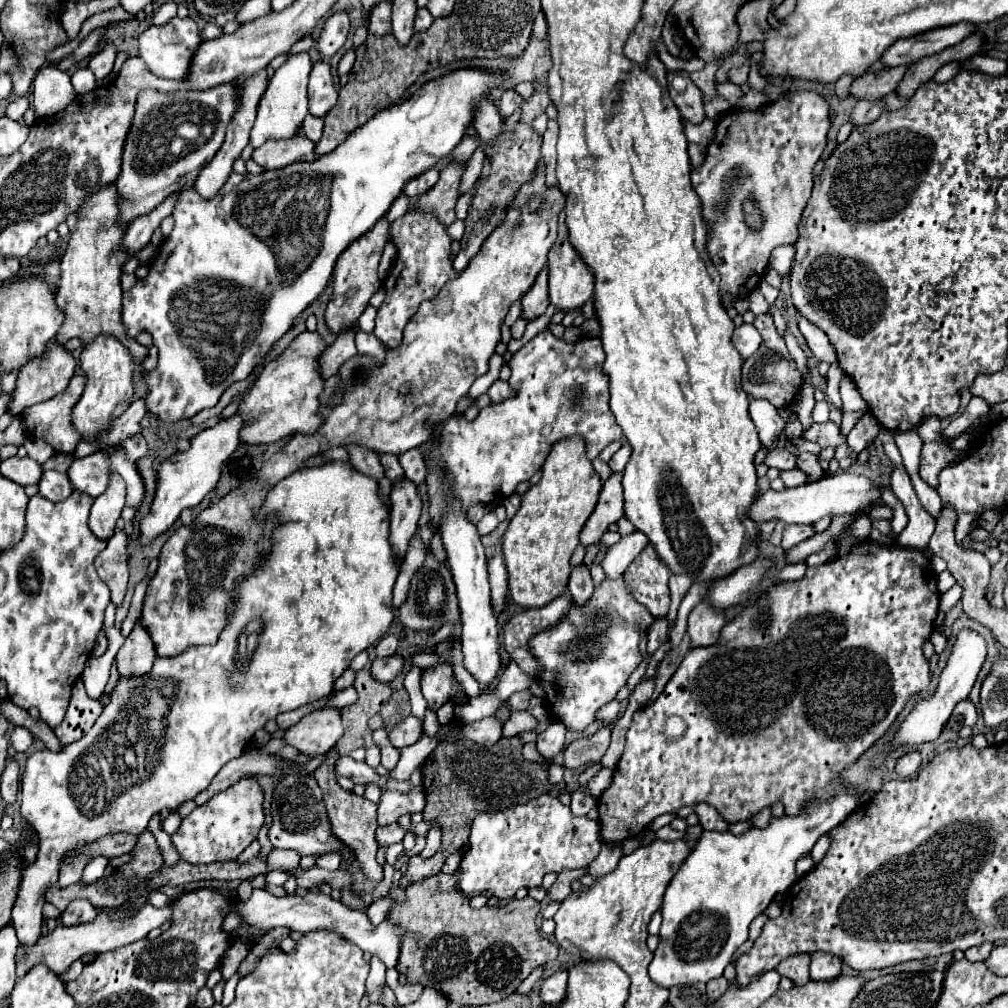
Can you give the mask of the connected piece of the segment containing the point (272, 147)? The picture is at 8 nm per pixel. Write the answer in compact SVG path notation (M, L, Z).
M298 133L292 139L266 141L262 147L254 149L252 159L264 169L282 169L312 151L314 151L314 143L304 133Z

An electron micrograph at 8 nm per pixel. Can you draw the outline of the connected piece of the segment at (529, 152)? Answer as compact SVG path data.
M504 119L502 131L494 137L494 141L482 143L482 139L478 137L478 145L484 149L486 157L490 159L490 175L486 177L486 181L482 185L478 185L474 189L474 197L472 197L472 203L470 203L470 209L468 209L468 217L464 219L466 231L460 239L460 253L454 259L454 269L458 273L464 271L468 261L480 251L486 237L504 221L506 209L514 201L520 187L534 179L534 173L536 173L536 167L538 167L538 161L540 161L542 135L536 133L530 125L524 125L524 123L518 123L514 127L514 131L510 131L506 127L506 119Z

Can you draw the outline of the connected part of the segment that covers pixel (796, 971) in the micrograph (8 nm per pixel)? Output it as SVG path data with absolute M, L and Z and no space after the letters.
M794 955L786 961L782 961L776 971L782 977L788 977L794 985L806 985L810 981L808 965L810 965L810 955Z

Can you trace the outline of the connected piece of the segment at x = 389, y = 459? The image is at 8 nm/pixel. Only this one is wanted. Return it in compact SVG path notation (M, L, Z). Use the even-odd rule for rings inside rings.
M380 455L380 463L382 463L382 467L384 467L390 481L396 481L398 477L404 475L404 469L402 469L396 455Z

